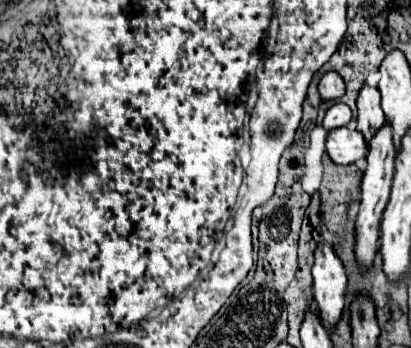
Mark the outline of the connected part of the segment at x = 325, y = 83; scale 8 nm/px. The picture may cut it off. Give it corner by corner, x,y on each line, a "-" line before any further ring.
327,72
319,82
319,94
323,100
339,100
345,94
345,82
337,72

